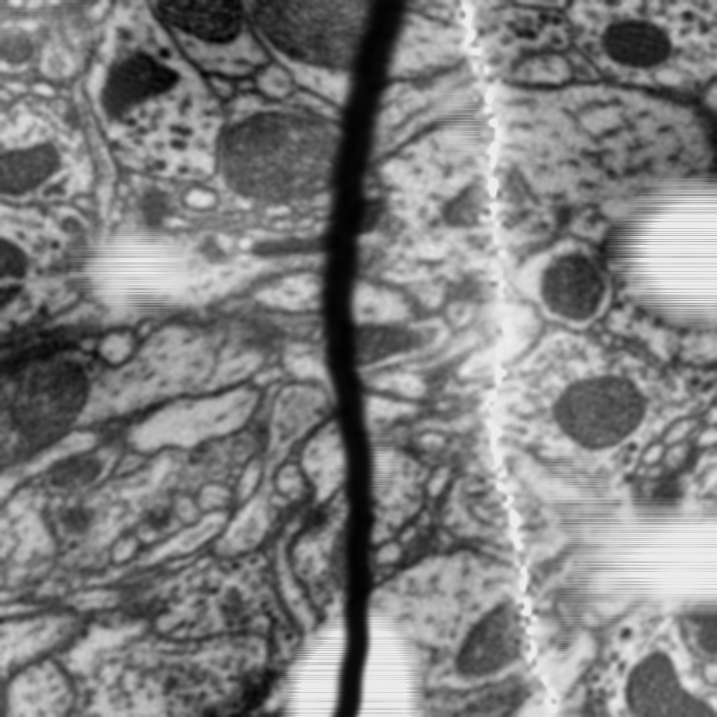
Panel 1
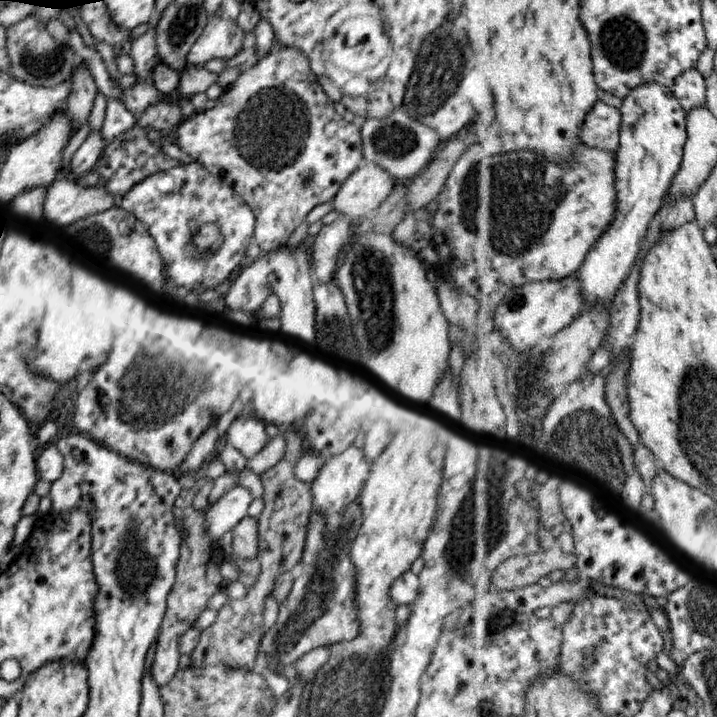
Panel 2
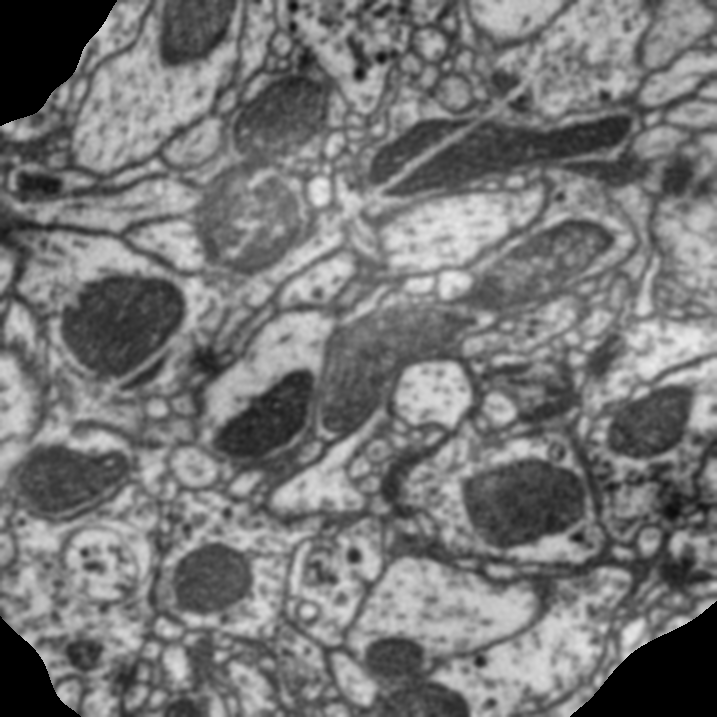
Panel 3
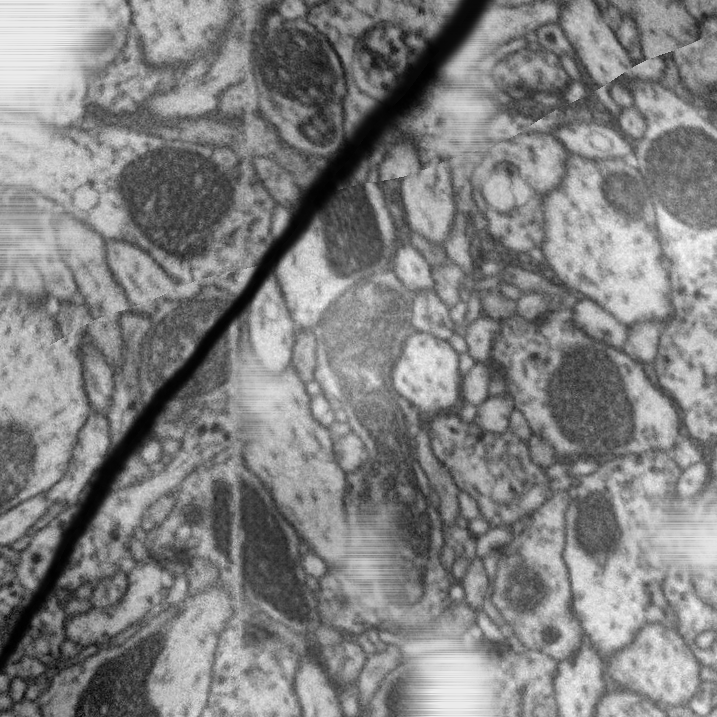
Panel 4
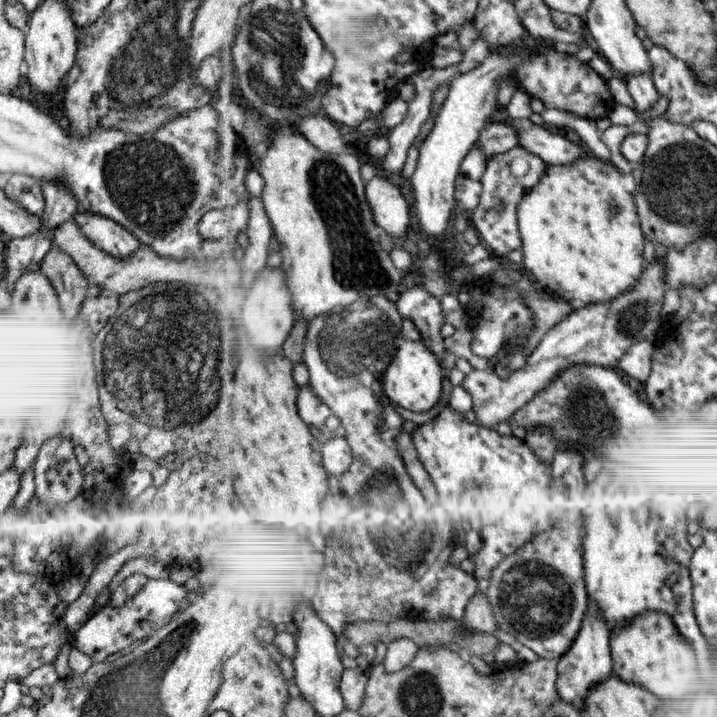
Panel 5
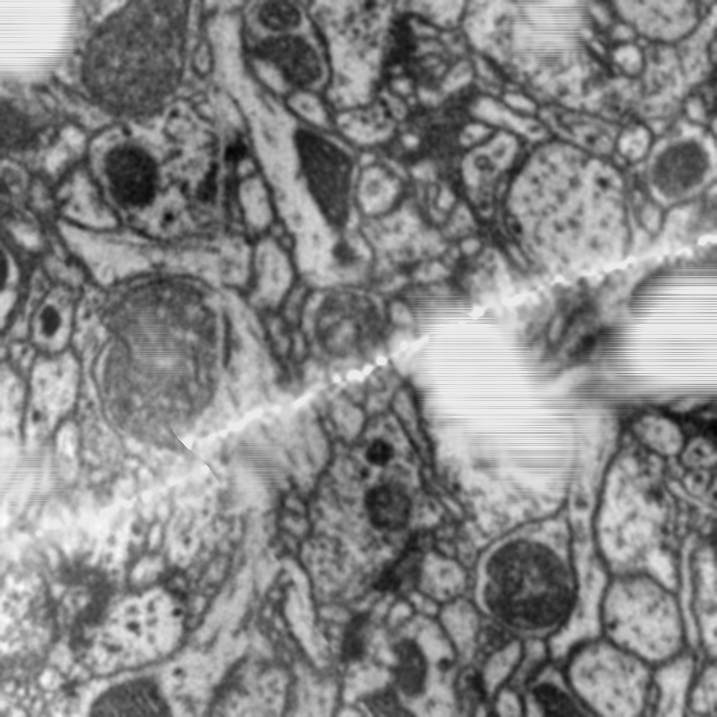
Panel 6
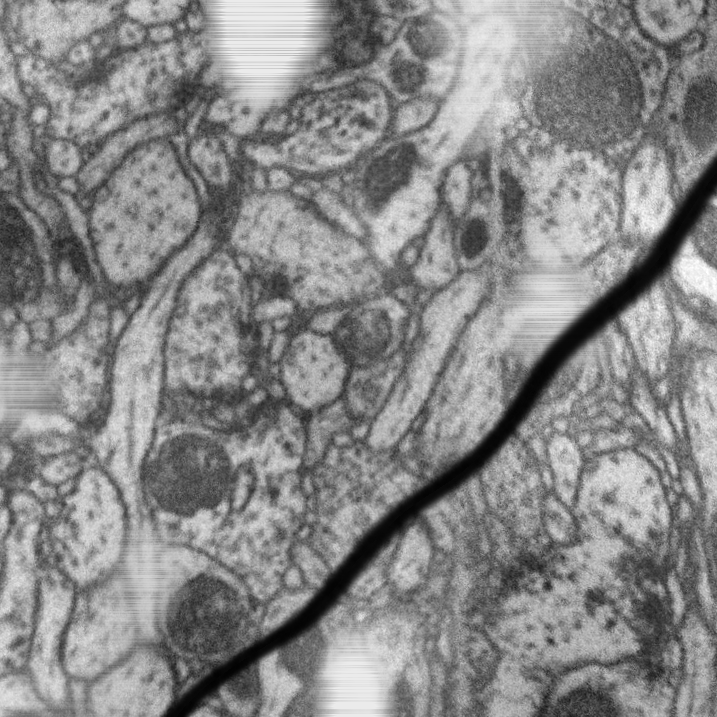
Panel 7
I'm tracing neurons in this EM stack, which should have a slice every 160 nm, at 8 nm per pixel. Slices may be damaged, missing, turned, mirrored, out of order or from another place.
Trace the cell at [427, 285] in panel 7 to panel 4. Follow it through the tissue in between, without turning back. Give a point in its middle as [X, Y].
[273, 332]

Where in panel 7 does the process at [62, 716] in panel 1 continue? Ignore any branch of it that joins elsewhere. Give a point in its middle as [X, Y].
[99, 629]

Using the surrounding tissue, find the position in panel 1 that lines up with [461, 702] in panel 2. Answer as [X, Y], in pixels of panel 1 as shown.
[5, 296]

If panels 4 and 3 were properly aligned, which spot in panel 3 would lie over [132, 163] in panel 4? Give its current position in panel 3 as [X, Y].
[55, 301]

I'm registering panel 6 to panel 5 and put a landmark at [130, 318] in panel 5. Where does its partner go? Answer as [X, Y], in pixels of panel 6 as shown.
[124, 308]

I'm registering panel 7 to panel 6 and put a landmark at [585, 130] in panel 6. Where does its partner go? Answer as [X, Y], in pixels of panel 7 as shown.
[119, 143]

